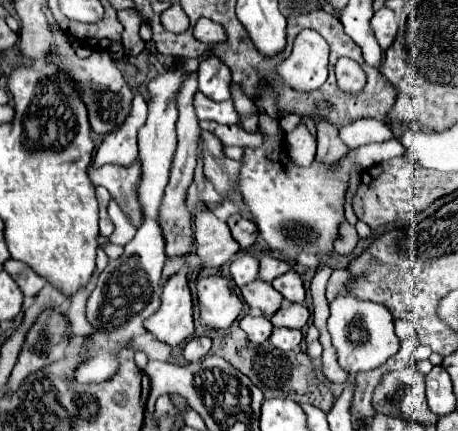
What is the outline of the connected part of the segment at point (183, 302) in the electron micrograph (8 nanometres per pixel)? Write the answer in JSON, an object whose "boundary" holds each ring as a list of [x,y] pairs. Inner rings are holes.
{"boundary":[[[175,273],[165,281],[161,309],[147,319],[147,331],[169,345],[179,345],[193,335],[193,299],[183,273]]]}

